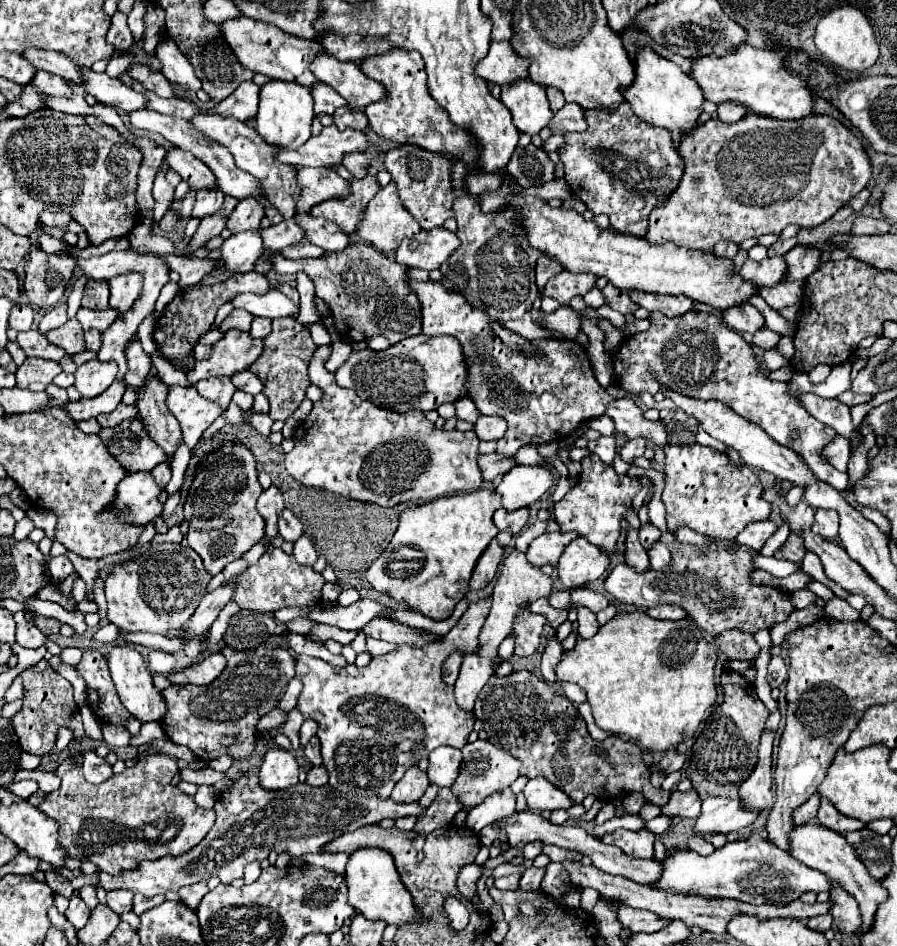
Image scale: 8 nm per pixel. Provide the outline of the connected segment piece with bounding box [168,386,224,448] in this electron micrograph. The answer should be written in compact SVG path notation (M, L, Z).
M170 386L168 408L180 422L182 439L188 448L194 448L202 432L224 412L220 404L204 400L194 388L180 386Z

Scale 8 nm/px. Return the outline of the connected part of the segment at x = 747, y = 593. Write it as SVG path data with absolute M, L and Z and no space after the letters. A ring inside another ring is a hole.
M674 542L672 562L664 570L636 572L628 564L618 564L606 578L606 592L624 604L648 610L660 604L682 606L688 616L706 632L722 634L726 630L742 630L756 634L762 628L772 628L784 622L796 608L790 602L790 594L778 586L758 586L750 576L756 570L752 560L756 550L746 546L726 548L720 544L700 550L692 544ZM752 580L752 582L750 582Z

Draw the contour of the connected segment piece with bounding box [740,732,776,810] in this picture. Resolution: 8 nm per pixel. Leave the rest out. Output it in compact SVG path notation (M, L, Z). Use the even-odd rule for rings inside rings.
M762 732L758 764L752 776L740 786L742 804L748 808L764 810L772 804L772 742L774 732Z

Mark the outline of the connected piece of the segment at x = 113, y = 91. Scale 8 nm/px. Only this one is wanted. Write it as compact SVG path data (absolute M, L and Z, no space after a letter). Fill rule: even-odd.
M82 68L84 92L98 98L102 104L114 106L120 112L132 112L142 110L148 104L148 96L142 92L136 92L128 86L124 86L118 78L110 78L108 74L98 74L90 68Z

